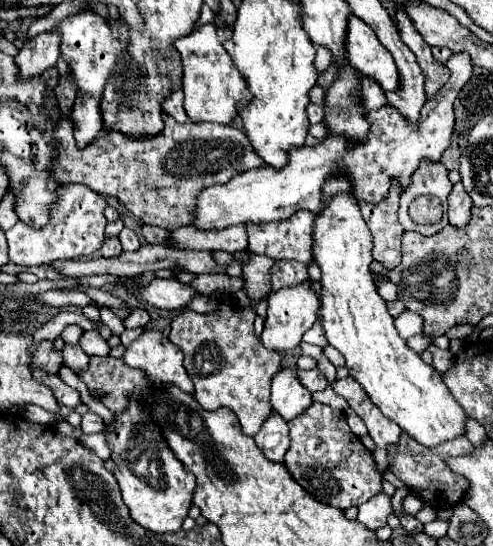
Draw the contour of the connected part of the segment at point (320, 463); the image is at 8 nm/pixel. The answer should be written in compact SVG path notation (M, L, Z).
M312 403L304 417L290 421L290 449L284 465L314 499L342 511L352 505L360 507L382 491L382 477L372 465L372 453L350 431L346 415L322 403Z

